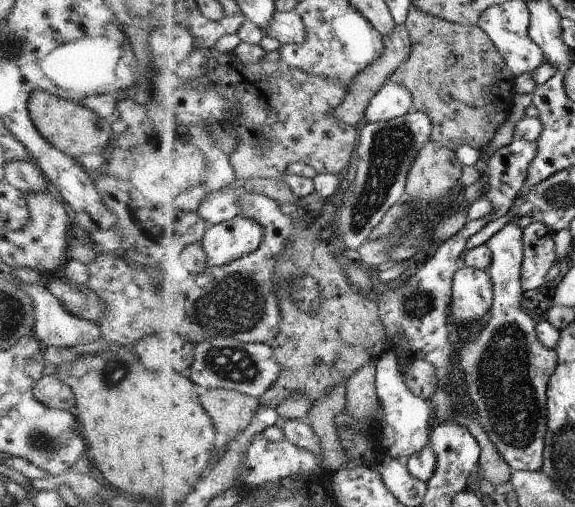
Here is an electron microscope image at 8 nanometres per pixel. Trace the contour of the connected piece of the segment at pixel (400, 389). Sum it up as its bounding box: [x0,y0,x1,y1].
[377,353,431,458]

